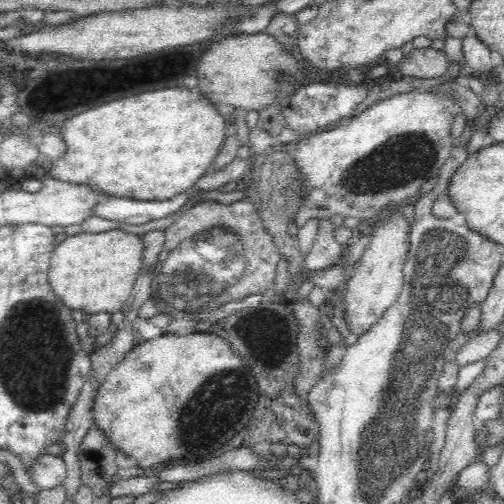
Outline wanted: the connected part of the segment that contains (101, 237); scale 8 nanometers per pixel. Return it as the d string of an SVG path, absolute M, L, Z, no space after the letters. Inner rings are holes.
M121 229L105 232L81 233L67 236L52 251L49 266L49 283L68 308L81 310L87 314L108 312L110 315L122 311L128 302L136 276L143 266L144 243L140 235ZM90 254L94 260L90 260ZM140 256L140 260L130 260Z

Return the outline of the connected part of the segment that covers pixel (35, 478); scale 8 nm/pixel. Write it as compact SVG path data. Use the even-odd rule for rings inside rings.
M44 454L29 467L31 480L39 490L50 490L63 485L67 475L67 464L60 456Z

